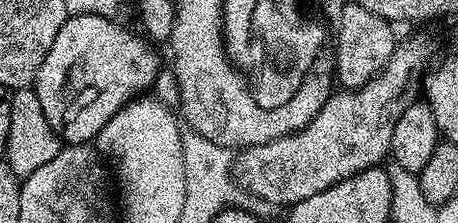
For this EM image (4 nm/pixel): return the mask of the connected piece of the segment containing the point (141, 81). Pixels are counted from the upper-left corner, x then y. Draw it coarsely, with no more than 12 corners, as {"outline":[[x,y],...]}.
{"outline":[[110,16],[83,20],[83,68],[41,68],[39,99],[86,144],[154,89],[158,54]]}

